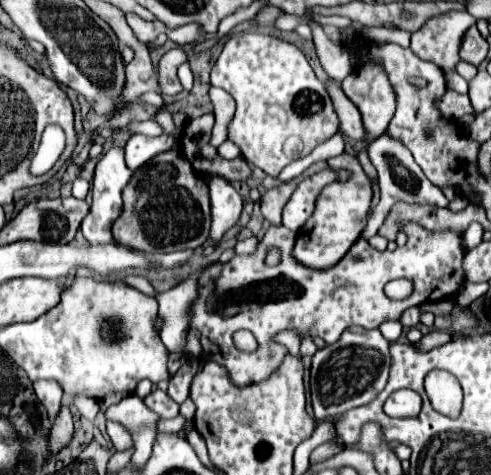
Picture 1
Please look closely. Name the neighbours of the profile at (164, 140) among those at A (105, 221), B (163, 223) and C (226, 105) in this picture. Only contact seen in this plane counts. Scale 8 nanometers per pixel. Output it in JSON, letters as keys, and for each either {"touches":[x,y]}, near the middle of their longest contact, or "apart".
{"A":{"touches":[124,161]},"B":{"touches":[151,157]},"C":"apart"}

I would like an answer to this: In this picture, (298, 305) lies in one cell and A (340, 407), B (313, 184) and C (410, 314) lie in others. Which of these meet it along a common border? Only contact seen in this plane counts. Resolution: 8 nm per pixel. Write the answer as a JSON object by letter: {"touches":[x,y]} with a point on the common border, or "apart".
{"A":{"touches":[351,327]},"B":{"touches":[289,228]},"C":{"touches":[406,309]}}

